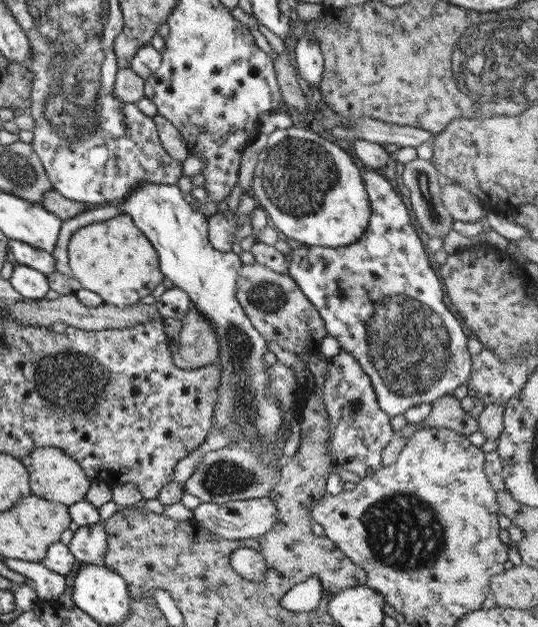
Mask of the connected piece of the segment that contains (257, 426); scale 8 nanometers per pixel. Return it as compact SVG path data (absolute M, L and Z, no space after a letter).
M144 182L136 186L126 199L118 204L108 204L102 208L85 211L76 217L61 222L56 248L52 251L55 260L54 270L72 278L68 267L67 246L70 236L92 222L104 222L114 216L128 214L139 232L150 242L156 251L160 273L168 285L184 290L191 304L204 316L204 320L214 328L217 339L220 366L220 383L216 387L216 401L212 405L212 423L220 432L230 434L230 446L240 446L256 454L256 458L266 466L280 467L285 461L280 449L264 449L276 446L276 430L283 421L279 401L268 395L268 369L262 357L267 351L266 341L250 324L242 312L240 303L234 297L239 268L242 266L238 255L220 252L210 247L207 240L207 220L199 211L195 211L182 198L176 185L150 184Z

